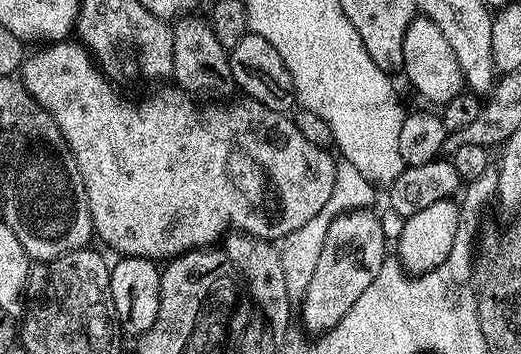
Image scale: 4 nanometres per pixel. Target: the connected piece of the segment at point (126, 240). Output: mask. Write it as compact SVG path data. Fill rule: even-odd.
M66 39L62 41L55 41L49 44L46 44L44 47L38 48L41 49L37 54L30 56L28 60L24 62L23 65L23 80L25 83L25 89L29 92L34 99L36 99L39 104L48 111L49 114L55 119L55 123L59 127L59 131L63 135L63 139L69 145L69 149L73 152L73 157L77 160L77 166L81 172L81 178L85 184L85 193L89 196L89 214L93 220L93 232L98 238L102 237L107 244L110 245L113 249L118 249L116 252L118 254L127 256L127 257L147 257L150 259L172 259L182 253L187 253L195 249L204 249L206 247L212 246L214 243L220 242L222 238L225 237L230 231L236 231L238 233L249 233L251 236L263 237L268 239L282 239L287 236L287 234L298 231L305 223L310 222L311 219L319 215L320 213L325 213L328 210L328 205L330 207L331 202L334 200L333 196L333 180L336 177L337 166L335 164L335 158L333 159L330 150L328 148L321 148L315 146L311 143L310 140L303 135L302 131L299 131L299 128L296 127L296 123L293 122L292 116L286 115L285 113L280 113L275 111L271 107L267 107L263 103L254 101L252 99L240 99L234 105L209 105L206 109L201 109L197 113L197 109L193 106L194 99L188 92L182 91L180 88L172 87L173 89L165 89L162 93L157 93L154 97L149 97L146 99L142 105L136 105L133 101L124 101L115 90L112 89L114 86L110 84L107 80L106 74L102 72L100 68L95 64L94 58L91 56L88 49L84 45L78 43L73 39Z

